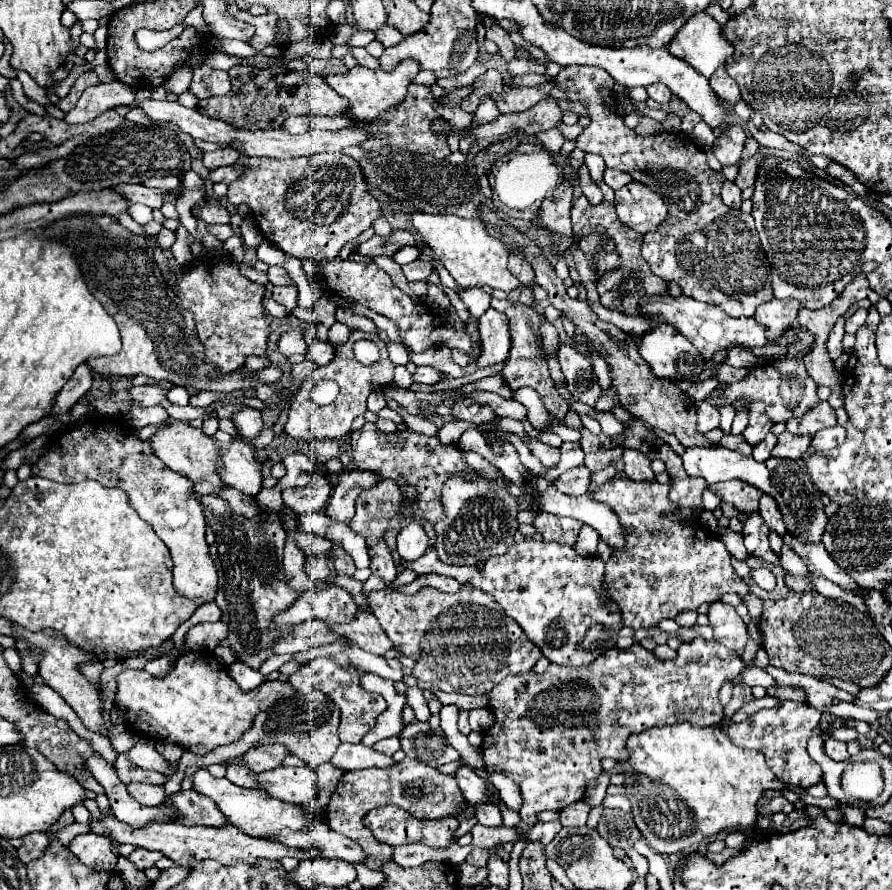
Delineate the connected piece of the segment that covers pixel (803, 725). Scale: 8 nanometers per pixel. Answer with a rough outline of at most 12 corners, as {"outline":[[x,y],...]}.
{"outline":[[796,701],[732,723],[730,741],[764,753],[782,783],[822,781],[806,753],[820,711]]}

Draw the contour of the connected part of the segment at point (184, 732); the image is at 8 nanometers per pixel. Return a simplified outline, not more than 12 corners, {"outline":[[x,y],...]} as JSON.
{"outline":[[214,655],[164,679],[122,671],[116,705],[142,737],[196,755],[238,741],[294,693],[242,691]]}

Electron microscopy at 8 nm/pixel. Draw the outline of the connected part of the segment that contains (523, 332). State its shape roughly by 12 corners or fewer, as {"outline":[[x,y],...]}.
{"outline":[[492,301],[510,321],[510,357],[502,369],[512,387],[532,387],[552,415],[564,417],[532,323],[544,315],[522,303]]}

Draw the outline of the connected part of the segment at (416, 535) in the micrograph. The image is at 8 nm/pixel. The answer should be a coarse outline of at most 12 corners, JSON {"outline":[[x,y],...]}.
{"outline":[[420,523],[398,533],[400,557],[418,559],[430,545]]}

